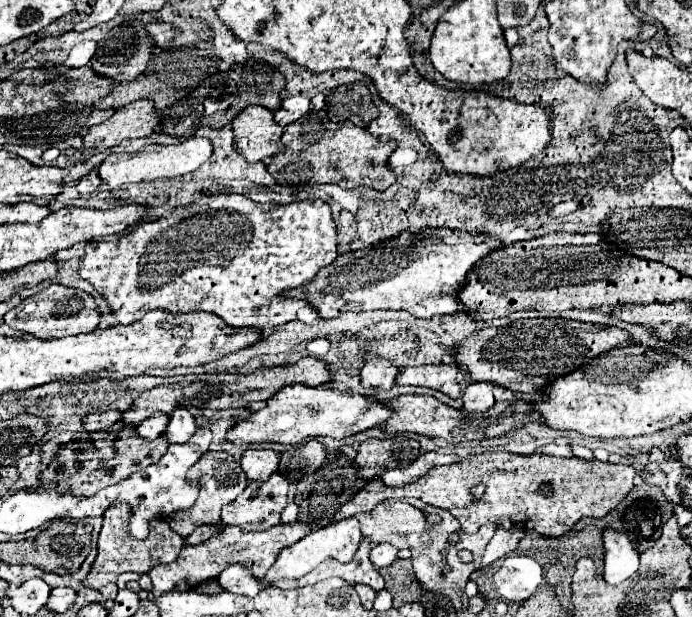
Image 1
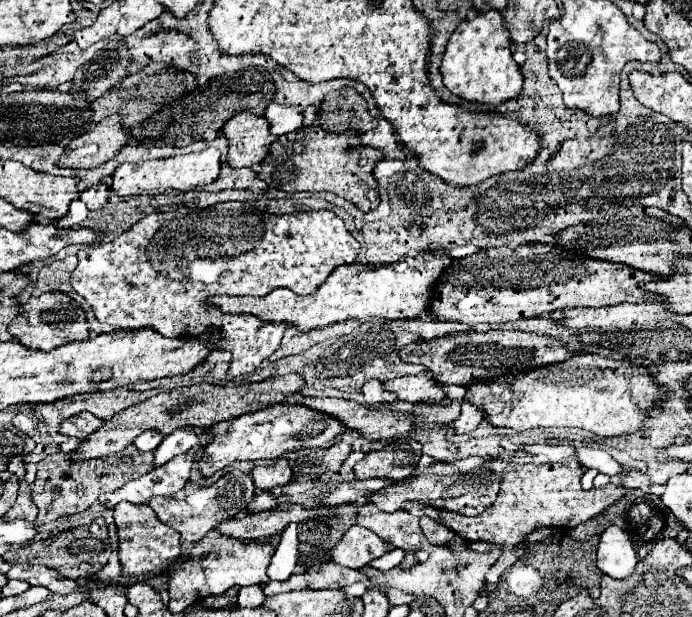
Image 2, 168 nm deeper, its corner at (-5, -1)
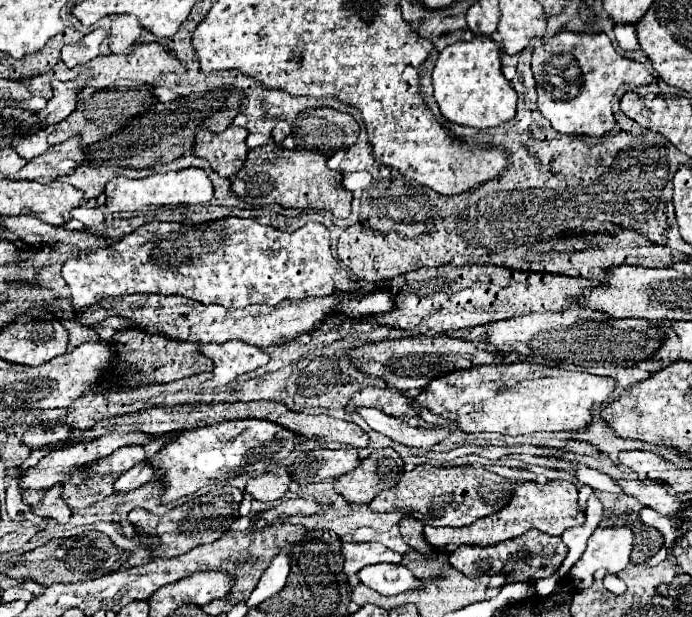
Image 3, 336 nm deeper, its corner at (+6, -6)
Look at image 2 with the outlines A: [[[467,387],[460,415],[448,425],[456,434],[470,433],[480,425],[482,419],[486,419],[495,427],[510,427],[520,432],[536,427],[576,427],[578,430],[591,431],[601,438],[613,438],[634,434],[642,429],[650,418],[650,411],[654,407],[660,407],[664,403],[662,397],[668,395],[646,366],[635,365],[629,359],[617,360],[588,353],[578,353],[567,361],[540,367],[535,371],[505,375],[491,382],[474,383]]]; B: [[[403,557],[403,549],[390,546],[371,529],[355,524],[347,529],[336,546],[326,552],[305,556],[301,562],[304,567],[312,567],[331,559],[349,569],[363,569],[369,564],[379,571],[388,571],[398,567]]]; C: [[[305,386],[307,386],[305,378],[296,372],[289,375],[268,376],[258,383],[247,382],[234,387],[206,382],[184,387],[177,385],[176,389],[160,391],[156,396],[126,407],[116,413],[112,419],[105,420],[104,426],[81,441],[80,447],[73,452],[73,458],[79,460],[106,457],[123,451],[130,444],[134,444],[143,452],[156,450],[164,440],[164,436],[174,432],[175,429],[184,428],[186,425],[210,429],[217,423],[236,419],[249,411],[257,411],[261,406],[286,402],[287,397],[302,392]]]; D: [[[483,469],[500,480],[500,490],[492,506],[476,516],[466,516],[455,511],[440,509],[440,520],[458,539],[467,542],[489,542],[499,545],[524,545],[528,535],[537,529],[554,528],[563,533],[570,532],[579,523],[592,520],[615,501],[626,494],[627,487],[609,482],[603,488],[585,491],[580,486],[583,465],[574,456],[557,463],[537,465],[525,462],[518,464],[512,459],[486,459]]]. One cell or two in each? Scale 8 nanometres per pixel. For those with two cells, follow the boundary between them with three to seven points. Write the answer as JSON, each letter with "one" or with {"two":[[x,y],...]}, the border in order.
{"A":{"two":[[465,400],[472,402],[485,418]]},"B":{"two":[[392,547],[380,555],[368,563]]},"C":{"two":[[164,435],[159,430],[146,429],[133,443]]},"D":"one"}

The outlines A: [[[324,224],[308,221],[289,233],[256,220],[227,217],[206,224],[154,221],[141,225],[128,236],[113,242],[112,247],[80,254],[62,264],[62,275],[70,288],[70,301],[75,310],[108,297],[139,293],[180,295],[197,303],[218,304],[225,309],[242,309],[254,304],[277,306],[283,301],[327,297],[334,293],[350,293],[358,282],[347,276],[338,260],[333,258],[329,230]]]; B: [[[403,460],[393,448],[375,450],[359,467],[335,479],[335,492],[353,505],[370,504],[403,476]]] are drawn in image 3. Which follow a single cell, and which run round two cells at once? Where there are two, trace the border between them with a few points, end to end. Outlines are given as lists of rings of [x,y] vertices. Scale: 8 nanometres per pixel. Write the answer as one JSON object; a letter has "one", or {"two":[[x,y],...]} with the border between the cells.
{"A":"one","B":"one"}

